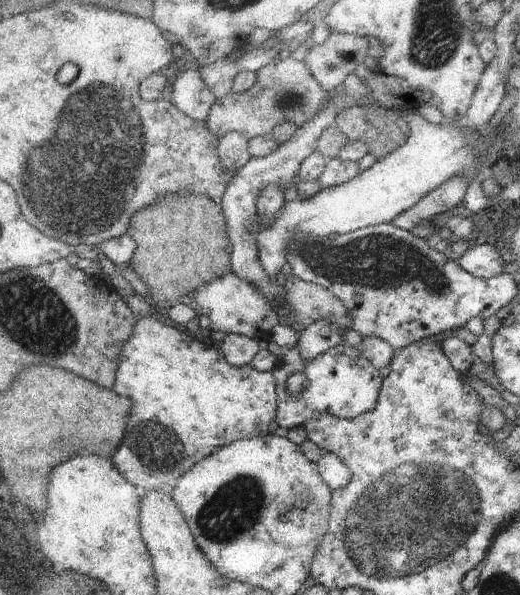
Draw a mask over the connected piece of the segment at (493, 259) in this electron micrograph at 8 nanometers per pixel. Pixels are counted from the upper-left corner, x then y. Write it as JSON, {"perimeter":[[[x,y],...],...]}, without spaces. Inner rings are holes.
{"perimeter":[[[478,244],[469,249],[457,262],[471,274],[482,279],[490,279],[504,273],[504,259],[498,252],[499,246]]]}

